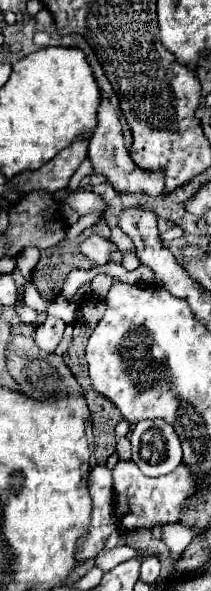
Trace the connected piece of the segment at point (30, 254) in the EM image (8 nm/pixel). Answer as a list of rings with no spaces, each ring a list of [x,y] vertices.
[[[28,247],[18,255],[18,269],[20,269],[20,273],[24,275],[26,281],[32,279],[32,271],[36,267],[38,257],[40,257],[40,249],[36,249],[36,247]]]

